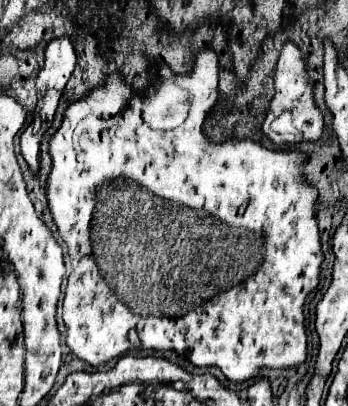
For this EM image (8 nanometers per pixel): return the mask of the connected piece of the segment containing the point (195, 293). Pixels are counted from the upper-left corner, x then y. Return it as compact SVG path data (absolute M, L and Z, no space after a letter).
M212 47L198 51L192 71L184 75L172 73L164 61L154 61L148 57L148 73L160 73L166 79L172 79L170 85L170 103L156 125L144 121L142 99L134 93L132 83L124 81L122 73L108 73L100 85L94 85L80 97L70 103L64 111L60 127L50 137L50 157L52 169L46 179L46 201L50 215L58 227L58 233L66 241L66 253L72 263L72 273L66 285L64 297L64 323L68 329L66 345L74 355L78 355L88 365L104 365L114 357L130 351L128 333L138 329L142 349L170 349L186 357L196 367L218 367L230 381L248 381L258 369L290 369L298 367L306 359L306 327L304 327L304 301L308 293L318 287L320 267L324 261L320 231L316 221L316 199L318 191L306 179L304 167L310 161L308 153L292 149L268 149L254 139L222 139L212 141L204 135L204 121L214 111L218 103L218 55Z

